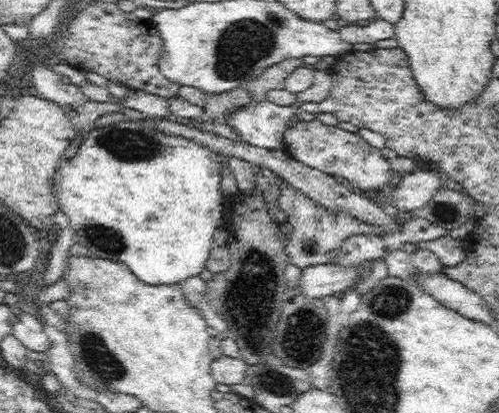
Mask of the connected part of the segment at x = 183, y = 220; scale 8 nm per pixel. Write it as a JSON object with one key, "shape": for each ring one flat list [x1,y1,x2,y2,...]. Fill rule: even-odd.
{"shape":[[126,120,116,122,103,127,92,129,79,145,76,154,70,159,63,159,61,165,56,169,54,183,56,184,56,195,62,211,68,215,70,226,74,230,76,241,88,248,91,256,104,260,122,262,130,271,146,285,174,285,182,283,190,277,196,277,205,270,206,263,211,255,214,241,214,231,224,226,228,211,227,202,220,193,220,181,222,181,222,170,220,165,228,166,228,157,216,152,200,142,194,142,192,138,172,135,152,128,145,121]]}

